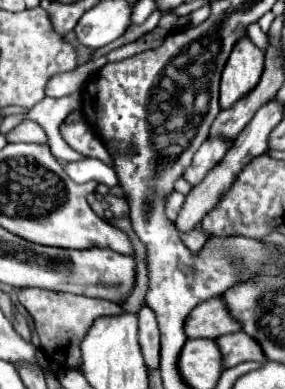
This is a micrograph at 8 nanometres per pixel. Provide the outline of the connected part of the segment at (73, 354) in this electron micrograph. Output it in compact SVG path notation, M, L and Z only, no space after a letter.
M18 288L16 294L20 304L26 306L26 310L34 318L34 328L42 340L42 350L46 352L50 360L58 362L62 368L80 368L80 340L84 338L94 318L122 312L122 308L114 302L100 300L100 298L74 296L66 292L52 292L42 288Z

